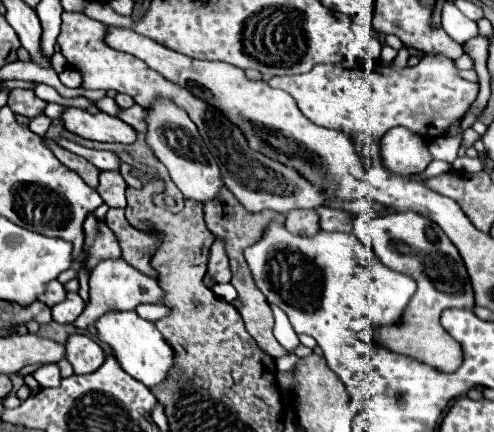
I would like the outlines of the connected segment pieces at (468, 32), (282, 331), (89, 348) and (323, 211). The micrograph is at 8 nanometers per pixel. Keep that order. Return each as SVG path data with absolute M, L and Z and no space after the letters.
M445 4L441 10L441 18L443 18L443 30L459 44L465 44L469 38L477 36L477 24L473 20L469 20L467 16L463 16L453 4Z
M271 306L273 308L273 314L275 314L275 325L273 328L273 334L285 350L293 350L297 344L300 344L298 335L295 334L287 316L277 308L277 306Z
M75 334L67 340L67 360L71 362L75 374L91 374L105 362L105 352L89 336Z
M319 207L316 209L320 217L321 231L326 232L346 232L350 233L352 229L352 220L354 215L339 209Z

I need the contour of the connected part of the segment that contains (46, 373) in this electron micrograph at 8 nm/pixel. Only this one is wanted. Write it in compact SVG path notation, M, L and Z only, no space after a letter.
M43 364L33 372L33 378L41 384L41 388L55 388L61 382L59 366L57 364Z

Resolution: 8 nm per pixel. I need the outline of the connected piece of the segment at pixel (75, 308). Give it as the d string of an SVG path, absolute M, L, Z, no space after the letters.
M69 292L61 304L51 308L53 320L59 324L71 324L83 312L83 308L85 308L85 302L81 300L81 296L77 292Z

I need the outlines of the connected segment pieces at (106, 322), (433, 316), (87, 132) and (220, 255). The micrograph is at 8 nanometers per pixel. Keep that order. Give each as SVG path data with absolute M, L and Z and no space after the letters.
M131 310L131 312L107 312L101 318L97 318L95 326L101 342L105 342L113 350L117 362L129 376L143 382L147 388L157 386L167 378L167 372L173 366L173 350L163 340L153 322L141 318L135 310Z
M397 212L383 218L383 248L373 246L373 252L391 270L409 274L417 282L417 292L399 324L391 324L391 328L375 328L375 332L363 330L359 338L365 342L375 340L375 344L383 344L383 348L391 348L391 352L399 352L401 356L411 356L439 372L455 372L463 362L463 350L443 330L439 316L445 308L473 308L475 302L465 264L453 242L449 242L447 234L427 216L417 212Z
M67 108L61 114L61 124L67 132L77 134L85 140L97 140L97 142L121 142L131 144L135 142L135 130L121 122L115 116L109 116L105 112L89 114L81 108Z
M213 242L211 252L209 252L209 262L207 262L207 276L215 282L229 282L231 280L231 270L229 270L229 260L225 254L225 248L221 242Z

